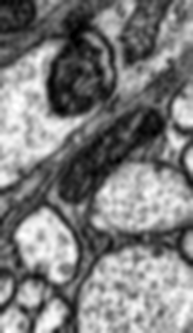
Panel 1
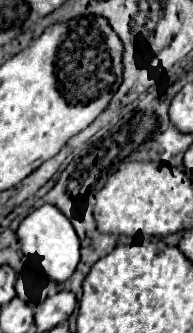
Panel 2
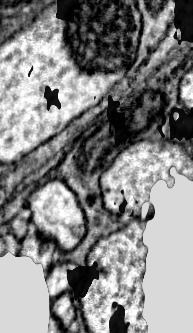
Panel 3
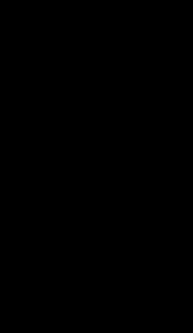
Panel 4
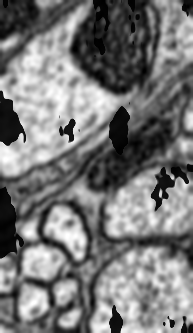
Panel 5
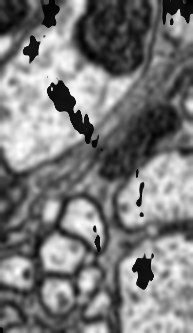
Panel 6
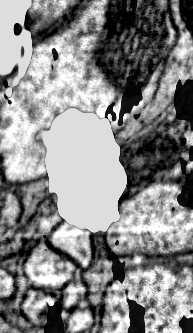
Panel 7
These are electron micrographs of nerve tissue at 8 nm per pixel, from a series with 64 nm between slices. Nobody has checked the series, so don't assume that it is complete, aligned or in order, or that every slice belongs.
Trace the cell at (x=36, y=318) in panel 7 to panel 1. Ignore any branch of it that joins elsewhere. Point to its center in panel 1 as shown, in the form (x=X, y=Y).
(x=14, y=326)

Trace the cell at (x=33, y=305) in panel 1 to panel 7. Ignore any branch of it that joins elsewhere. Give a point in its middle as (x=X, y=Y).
(x=46, y=269)

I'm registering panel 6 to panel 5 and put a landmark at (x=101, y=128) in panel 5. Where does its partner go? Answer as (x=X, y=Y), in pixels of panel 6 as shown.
(x=105, y=119)

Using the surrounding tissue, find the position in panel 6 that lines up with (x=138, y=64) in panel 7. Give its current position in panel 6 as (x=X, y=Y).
(x=131, y=38)

